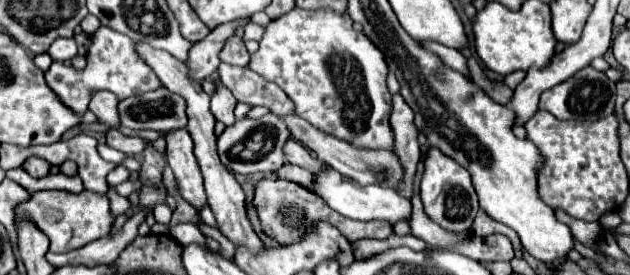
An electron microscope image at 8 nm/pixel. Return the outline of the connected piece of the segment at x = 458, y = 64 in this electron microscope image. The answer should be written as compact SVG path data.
M419 42L419 44L421 44L425 50L435 52L435 56L439 56L439 60L441 60L445 66L449 66L449 68L453 68L453 70L457 70L457 72L469 76L467 58L465 58L459 50L451 50L449 46L443 46L443 44L439 44L439 42Z

